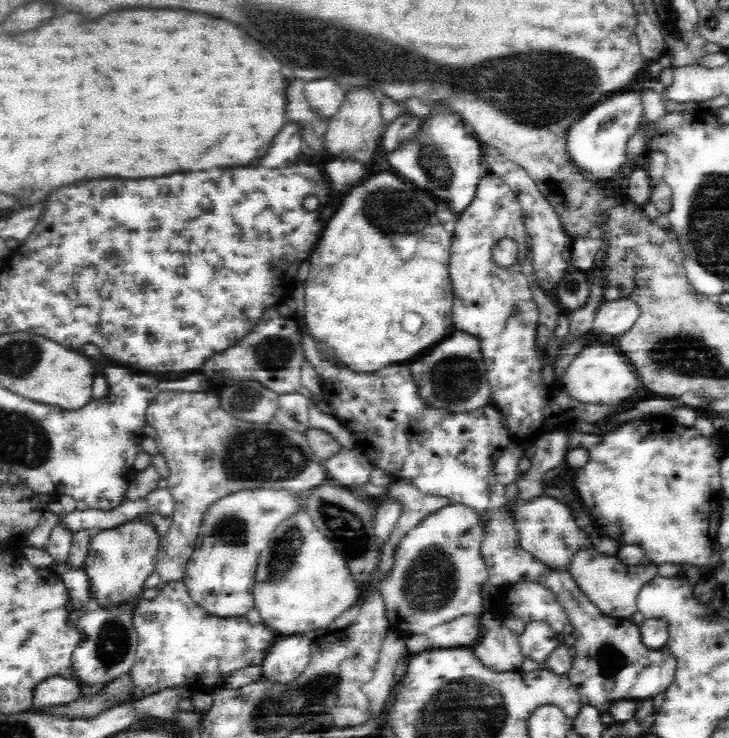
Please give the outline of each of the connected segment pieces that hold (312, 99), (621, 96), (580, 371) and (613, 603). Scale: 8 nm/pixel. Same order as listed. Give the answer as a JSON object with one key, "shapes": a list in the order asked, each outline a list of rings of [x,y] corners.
{"shapes":[[[[330,78],[312,79],[304,85],[304,92],[313,112],[326,120],[336,116],[346,93],[343,87]]],[[[624,90],[609,95],[594,104],[589,112],[568,129],[565,138],[565,152],[589,180],[604,181],[614,184],[631,199],[634,204],[643,207],[651,195],[651,179],[648,169],[642,165],[632,166],[632,172],[624,175],[622,169],[627,164],[626,146],[642,124],[643,104],[640,92]]],[[[598,342],[589,344],[577,354],[561,376],[561,381],[566,386],[566,393],[584,404],[618,404],[636,394],[636,388],[642,384],[634,366],[618,348],[598,346]]],[[[592,546],[574,554],[569,564],[569,573],[584,595],[602,613],[614,618],[630,619],[637,612],[639,590],[658,575],[657,567],[652,562],[626,566],[616,554],[605,555]]]]}

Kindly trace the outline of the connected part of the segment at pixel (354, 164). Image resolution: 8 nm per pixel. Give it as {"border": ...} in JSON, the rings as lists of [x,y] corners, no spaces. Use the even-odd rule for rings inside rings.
{"border":[[[332,158],[324,162],[324,173],[327,174],[328,183],[336,186],[336,190],[344,190],[346,186],[360,183],[364,180],[365,163],[352,158]]]}

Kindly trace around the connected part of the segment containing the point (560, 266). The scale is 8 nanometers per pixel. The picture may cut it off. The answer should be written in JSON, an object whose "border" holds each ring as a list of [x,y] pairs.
{"border":[[[481,143],[481,153],[482,158],[490,166],[489,172],[499,176],[519,199],[523,210],[523,222],[529,236],[528,241],[532,247],[532,266],[536,284],[544,291],[554,288],[571,267],[573,243],[570,235],[566,233],[562,221],[560,221],[560,215],[556,213],[554,207],[550,206],[548,198],[540,193],[540,189],[536,187],[536,183],[523,166],[510,161],[510,159],[504,157],[504,154],[500,153],[500,150],[486,145],[486,143]]]}

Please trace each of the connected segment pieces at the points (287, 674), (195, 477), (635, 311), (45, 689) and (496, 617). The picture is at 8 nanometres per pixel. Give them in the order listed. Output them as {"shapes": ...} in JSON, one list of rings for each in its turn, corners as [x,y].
{"shapes":[[[[286,636],[270,646],[261,676],[277,684],[287,684],[298,678],[311,659],[313,640],[306,636]]],[[[168,389],[167,391],[160,391],[160,394],[156,395],[156,398],[152,399],[150,406],[148,406],[145,414],[147,424],[152,426],[156,430],[155,443],[157,444],[157,449],[159,454],[162,454],[166,463],[168,464],[168,469],[170,469],[170,475],[168,476],[168,487],[167,490],[172,494],[174,498],[174,512],[171,516],[172,526],[170,530],[166,532],[164,538],[160,539],[160,544],[158,547],[157,561],[155,566],[155,571],[160,575],[161,582],[169,583],[174,581],[182,581],[185,573],[185,566],[188,561],[192,551],[193,546],[198,538],[198,533],[200,532],[200,526],[205,510],[214,503],[220,500],[220,498],[225,498],[228,494],[233,494],[242,490],[255,490],[255,489],[267,489],[267,490],[281,490],[290,492],[312,492],[314,489],[318,489],[321,485],[329,482],[329,473],[325,464],[318,464],[314,462],[314,451],[308,444],[308,439],[305,433],[299,433],[295,430],[290,430],[288,427],[282,426],[276,420],[272,420],[270,423],[255,423],[244,421],[244,419],[234,418],[227,410],[224,410],[221,406],[220,397],[214,392],[192,392],[192,391],[173,391]]],[[[632,299],[604,302],[596,312],[588,337],[598,340],[600,334],[610,334],[610,336],[624,334],[632,328],[638,316],[640,316],[640,308],[638,304],[632,304]]],[[[52,676],[40,682],[32,698],[33,710],[41,712],[44,707],[68,704],[78,700],[81,692],[78,684],[62,676]]],[[[483,613],[484,635],[472,646],[474,654],[488,669],[496,672],[520,671],[525,656],[521,653],[518,634],[501,623],[500,614]]]]}

